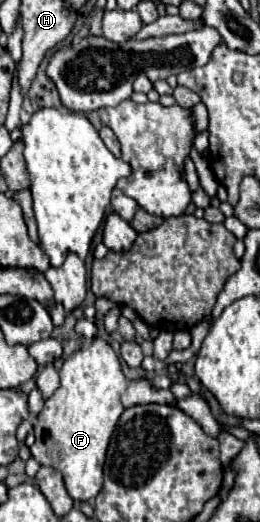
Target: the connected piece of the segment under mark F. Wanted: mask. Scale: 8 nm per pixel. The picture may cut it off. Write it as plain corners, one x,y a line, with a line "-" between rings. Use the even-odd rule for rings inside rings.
95,338
87,348
77,350
63,362
61,386
37,416
31,454
45,466
57,466
63,474
67,494
75,502
91,502
101,492
105,452
117,420
125,410
119,398
127,390
127,384
129,380
123,376
113,348

